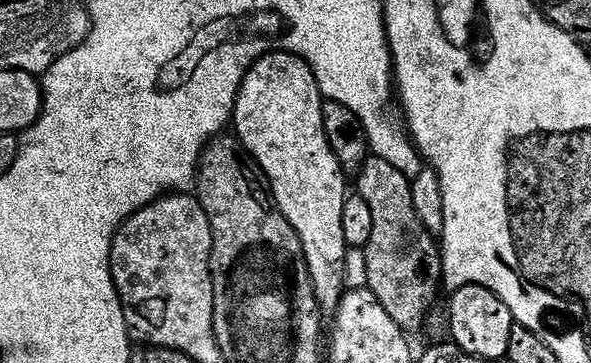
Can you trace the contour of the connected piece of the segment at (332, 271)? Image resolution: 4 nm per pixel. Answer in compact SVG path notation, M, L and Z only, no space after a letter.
M274 50L257 57L242 77L238 99L234 101L232 128L234 124L239 142L262 167L267 180L265 183L274 203L282 211L284 218L288 218L288 222L297 230L298 237L306 248L306 261L310 263L310 277L314 280L319 305L323 309L334 310L344 295L340 272L346 252L348 253L342 226L342 214L348 208L346 180L342 177L339 153L330 145L324 130L324 97L319 85L310 81L310 76L312 77L311 69L299 57L291 56L288 52Z

